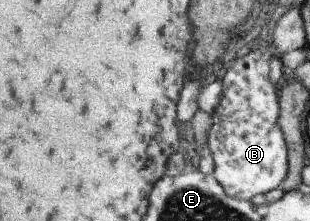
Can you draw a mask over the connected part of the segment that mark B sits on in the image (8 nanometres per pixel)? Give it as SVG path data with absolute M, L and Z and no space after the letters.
M270 50L236 53L224 78L225 94L213 116L208 145L216 161L215 176L228 195L250 202L256 195L266 195L288 177L288 160L283 131L278 127L278 95L270 81Z

